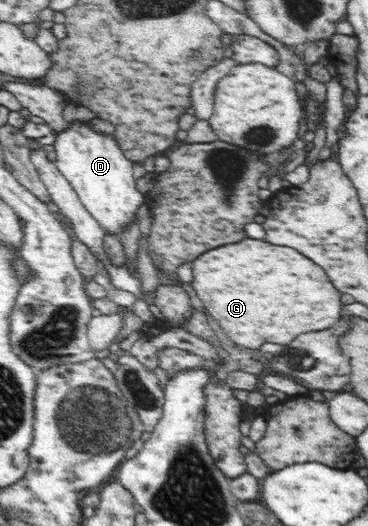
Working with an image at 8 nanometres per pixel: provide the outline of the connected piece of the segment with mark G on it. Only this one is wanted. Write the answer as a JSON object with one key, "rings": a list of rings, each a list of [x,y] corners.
{"rings":[[[242,239],[201,253],[190,265],[193,273],[191,285],[203,306],[216,319],[226,337],[243,348],[260,349],[260,345],[268,341],[288,345],[300,333],[332,327],[344,312],[340,300],[342,292],[330,283],[324,269],[290,247],[276,247],[258,239]]]}

